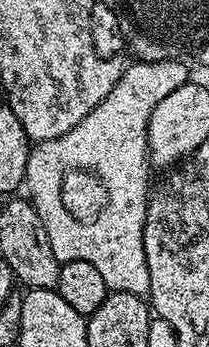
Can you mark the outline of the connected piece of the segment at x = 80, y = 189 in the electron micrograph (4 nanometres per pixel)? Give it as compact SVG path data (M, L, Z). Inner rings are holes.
M169 59L158 62L137 60L136 65L130 66L129 69L127 66L121 72L118 83L114 83L110 95L106 95L106 99L102 99L102 103L98 103L98 107L94 107L94 111L90 111L90 115L86 115L86 119L82 119L82 123L78 123L78 127L66 131L66 135L58 135L58 139L37 141L28 151L28 162L24 172L26 190L28 189L29 193L27 196L36 206L38 215L42 219L42 227L46 227L46 235L50 235L50 248L54 251L54 259L58 259L61 263L65 261L91 263L101 273L102 280L106 282L106 287L114 293L133 293L139 297L144 297L150 291L150 267L146 267L146 247L144 246L144 224L146 223L146 211L150 196L150 181L148 185L148 169L150 170L148 124L152 112L158 107L158 103L162 103L162 99L166 99L166 95L170 95L170 91L178 91L178 87L189 84L190 77L188 77L187 67L176 60Z

